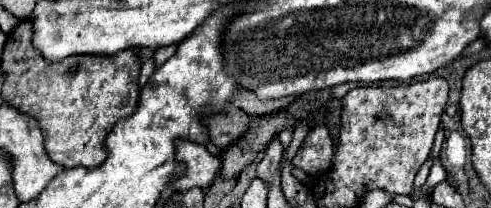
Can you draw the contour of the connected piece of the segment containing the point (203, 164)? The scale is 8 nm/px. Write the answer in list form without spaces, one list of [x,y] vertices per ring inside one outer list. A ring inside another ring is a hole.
[[[175,140],[175,158],[179,164],[185,164],[183,176],[177,176],[171,184],[175,190],[189,190],[199,186],[207,190],[219,172],[219,160],[207,152],[203,144],[189,140]]]

